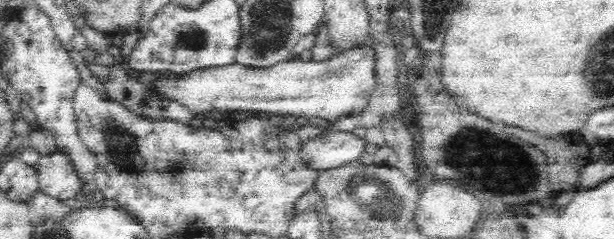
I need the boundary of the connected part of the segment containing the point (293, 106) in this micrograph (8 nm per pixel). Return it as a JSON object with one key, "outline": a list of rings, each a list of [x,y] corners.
{"outline":[[[363,44],[353,49],[335,54],[323,61],[302,61],[294,58],[279,62],[268,68],[246,68],[235,63],[220,68],[197,69],[195,72],[177,76],[175,73],[161,72],[153,82],[147,84],[152,95],[160,95],[163,99],[177,100],[187,106],[194,114],[213,111],[248,111],[258,114],[270,114],[291,117],[319,117],[335,123],[345,117],[359,115],[366,111],[376,86],[374,51],[370,45]]]}

